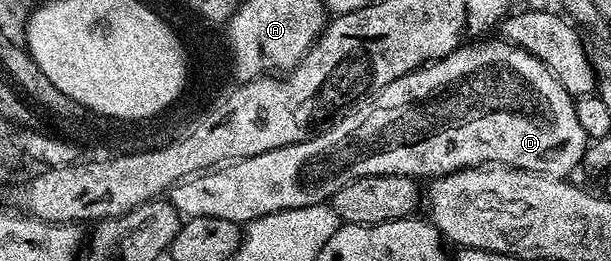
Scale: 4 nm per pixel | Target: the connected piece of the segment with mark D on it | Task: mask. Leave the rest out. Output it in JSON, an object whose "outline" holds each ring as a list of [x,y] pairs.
{"outline":[[[498,37],[489,39],[474,41],[469,45],[458,47],[442,59],[436,59],[418,67],[416,70],[408,72],[404,77],[396,77],[396,81],[392,81],[392,85],[384,85],[384,89],[380,89],[380,93],[369,100],[370,104],[367,102],[365,105],[359,106],[351,115],[344,117],[344,121],[332,125],[327,131],[322,131],[318,135],[311,135],[309,139],[299,143],[277,147],[268,153],[260,153],[256,157],[235,159],[225,165],[219,165],[211,170],[191,175],[189,179],[182,179],[179,183],[174,184],[168,192],[171,205],[174,206],[179,215],[186,219],[220,217],[224,221],[245,225],[251,223],[253,219],[259,219],[277,211],[304,209],[321,203],[329,204],[335,193],[344,185],[348,185],[354,179],[368,177],[369,175],[408,175],[411,177],[426,175],[425,177],[437,177],[439,175],[450,175],[453,171],[462,171],[465,167],[498,164],[503,167],[515,167],[521,171],[534,171],[537,175],[550,175],[553,179],[569,176],[569,171],[576,170],[578,162],[583,162],[586,159],[586,148],[588,146],[588,136],[583,126],[580,125],[580,117],[576,117],[575,96],[570,95],[568,89],[561,84],[553,72],[532,53]]]}

